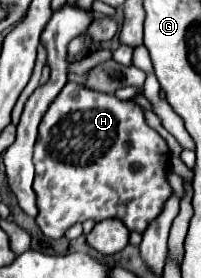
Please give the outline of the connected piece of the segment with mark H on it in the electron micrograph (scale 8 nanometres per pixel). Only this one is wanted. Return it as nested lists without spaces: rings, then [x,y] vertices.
[[[73,81],[63,87],[39,123],[33,163],[33,191],[37,195],[39,209],[35,223],[49,239],[61,239],[65,231],[77,221],[103,221],[109,217],[121,219],[129,231],[143,231],[143,227],[147,227],[147,223],[159,215],[163,199],[171,195],[171,187],[165,179],[169,171],[169,147],[161,135],[145,123],[141,107],[133,101],[119,101],[115,95],[101,93]]]

